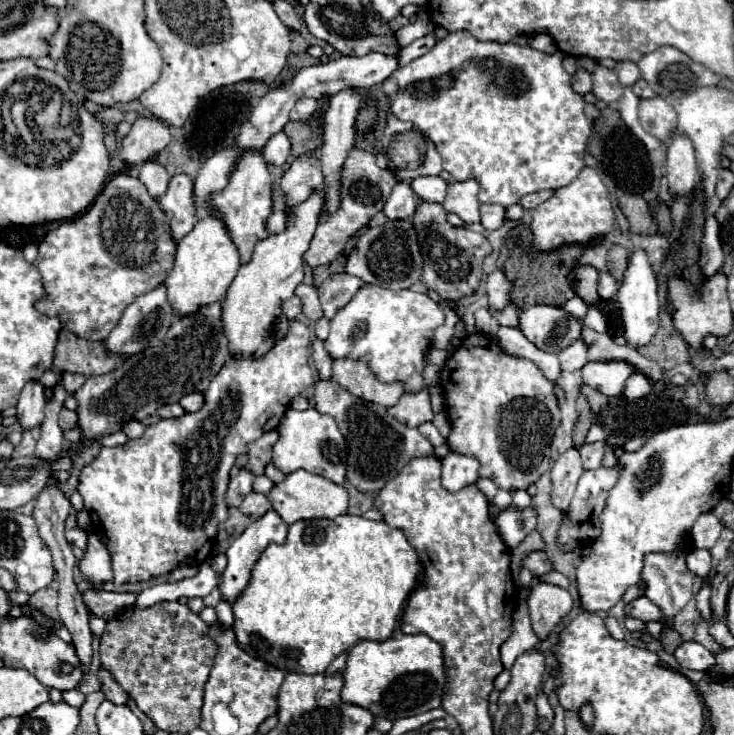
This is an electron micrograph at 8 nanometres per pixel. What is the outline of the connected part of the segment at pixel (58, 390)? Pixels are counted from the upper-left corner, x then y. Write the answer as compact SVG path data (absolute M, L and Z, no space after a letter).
M55 385L53 397L45 409L45 421L41 425L41 439L37 441L37 449L35 449L37 459L55 461L65 449L63 431L57 423L57 417L59 417L59 411L63 409L65 399L67 399L67 391L61 385Z

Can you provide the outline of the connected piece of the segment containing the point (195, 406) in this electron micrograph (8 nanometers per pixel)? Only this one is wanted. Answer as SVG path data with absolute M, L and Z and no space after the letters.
M189 393L185 395L179 405L185 409L185 411L199 411L203 407L203 395L201 393Z

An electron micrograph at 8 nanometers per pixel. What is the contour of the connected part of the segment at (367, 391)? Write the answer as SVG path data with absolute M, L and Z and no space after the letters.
M337 359L333 363L333 381L351 391L355 397L379 403L383 407L393 407L405 393L401 383L379 383L371 369L359 359Z

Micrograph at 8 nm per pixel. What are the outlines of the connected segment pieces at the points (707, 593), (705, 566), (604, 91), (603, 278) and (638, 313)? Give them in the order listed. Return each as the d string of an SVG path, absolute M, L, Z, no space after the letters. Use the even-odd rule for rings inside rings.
M703 585L703 589L699 591L697 595L697 609L699 609L699 615L701 619L711 619L713 611L711 611L711 605L709 605L709 597L711 597L711 587L709 585Z
M695 549L685 557L685 563L693 575L699 575L705 579L711 569L711 553L707 549Z
M597 65L593 71L593 95L605 103L613 103L621 99L623 85L611 69Z
M609 271L599 273L599 295L601 299L611 299L617 293L617 281Z
M635 249L629 257L629 267L625 271L625 279L619 287L619 307L621 307L621 321L623 321L623 335L629 345L643 347L647 345L657 327L659 327L659 293L657 293L657 279L649 265L649 259L643 249Z

